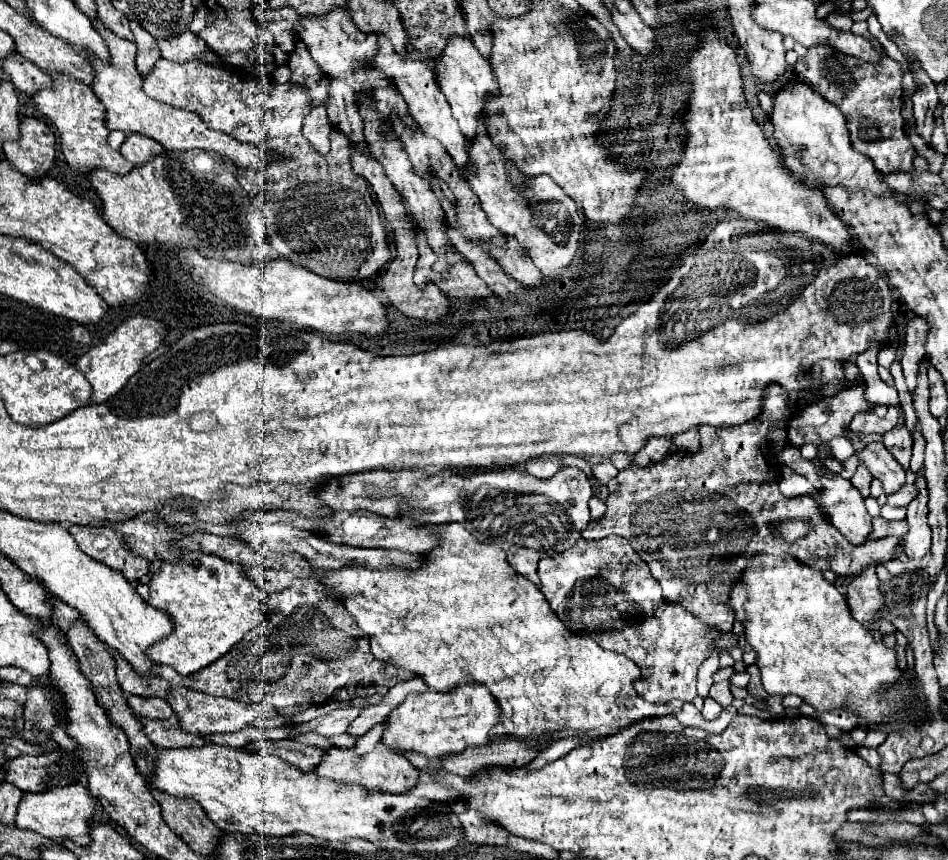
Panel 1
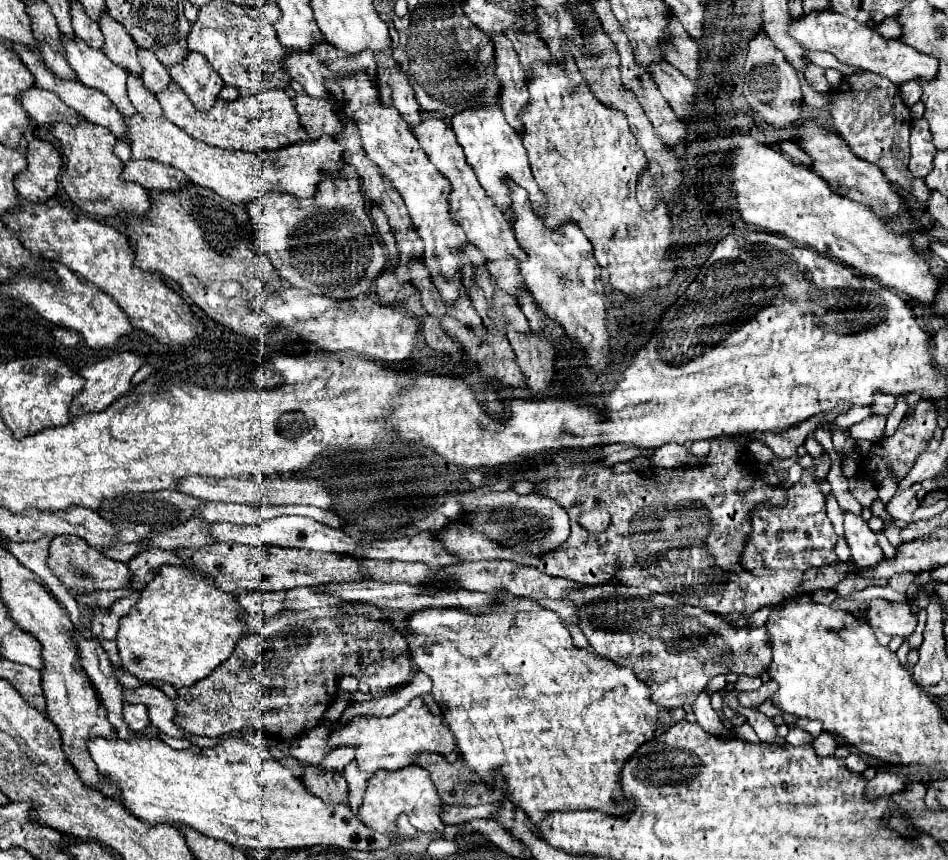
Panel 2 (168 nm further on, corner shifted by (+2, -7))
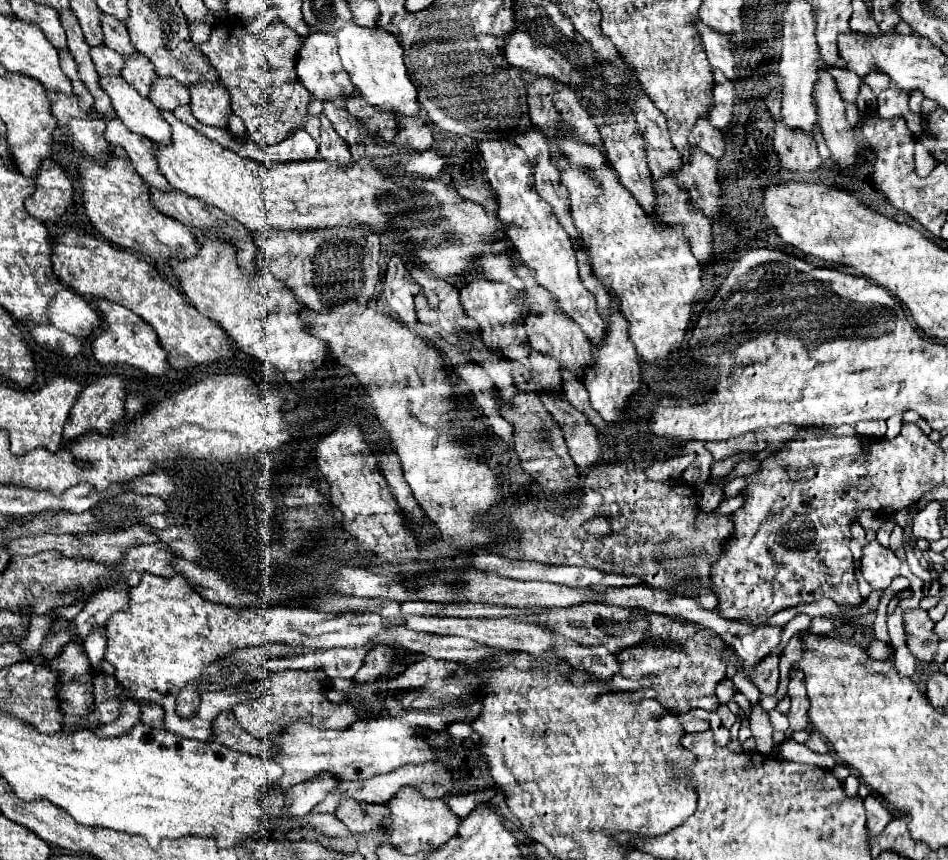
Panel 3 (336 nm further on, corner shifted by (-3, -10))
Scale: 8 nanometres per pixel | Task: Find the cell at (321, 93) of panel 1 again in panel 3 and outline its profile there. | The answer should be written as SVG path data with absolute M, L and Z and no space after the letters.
M321 114L321 146L319 146L319 156L329 158L333 162L349 162L349 146L345 140L339 138L339 134L333 130L331 122Z

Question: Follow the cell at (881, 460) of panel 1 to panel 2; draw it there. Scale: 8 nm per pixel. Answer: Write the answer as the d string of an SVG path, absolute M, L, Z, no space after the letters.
M894 495L894 499L886 505L886 511L894 519L902 521L904 525L910 525L912 523L912 513L918 509L918 505L920 505L918 501L906 501L904 495Z

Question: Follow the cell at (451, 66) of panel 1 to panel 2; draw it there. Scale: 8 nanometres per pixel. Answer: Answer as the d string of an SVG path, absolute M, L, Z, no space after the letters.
M498 105L474 107L474 109L468 109L468 111L456 113L452 117L452 131L456 133L458 143L464 147L466 161L472 165L480 185L494 199L496 207L500 207L500 211L504 213L504 217L508 219L510 225L514 225L516 215L512 211L512 197L510 197L508 181L514 181L516 185L524 187L528 191L528 197L530 197L530 203L532 203L532 211L538 217L544 217L544 209L546 209L548 201L546 201L544 193L540 191L540 187L536 185L536 181L532 179L528 155L524 151L520 135L506 123L504 113L502 113L502 109Z

